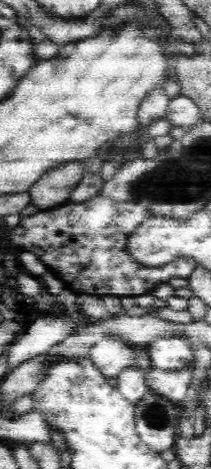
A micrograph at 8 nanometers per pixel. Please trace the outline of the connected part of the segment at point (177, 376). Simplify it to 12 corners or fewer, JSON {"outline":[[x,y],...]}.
{"outline":[[192,366],[181,370],[145,369],[149,391],[182,401]]}

